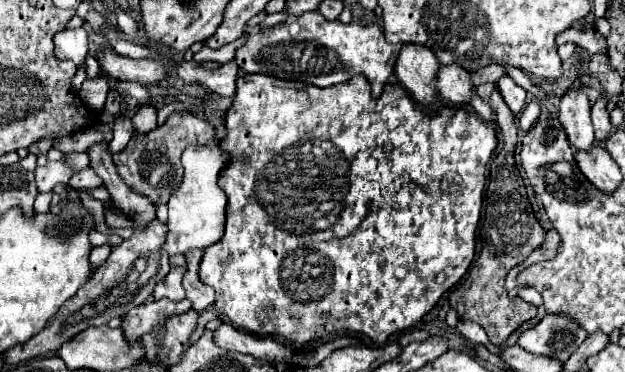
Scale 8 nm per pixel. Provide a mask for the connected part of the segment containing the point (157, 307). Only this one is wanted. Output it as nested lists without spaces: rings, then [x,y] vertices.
[[[162,299],[162,301],[138,305],[132,311],[128,311],[128,315],[122,323],[124,335],[128,335],[128,339],[140,341],[142,335],[150,333],[154,327],[160,327],[162,321],[166,321],[172,315],[186,313],[190,307],[192,307],[192,303],[188,303],[188,299],[182,299],[178,303],[174,303],[170,299]]]

